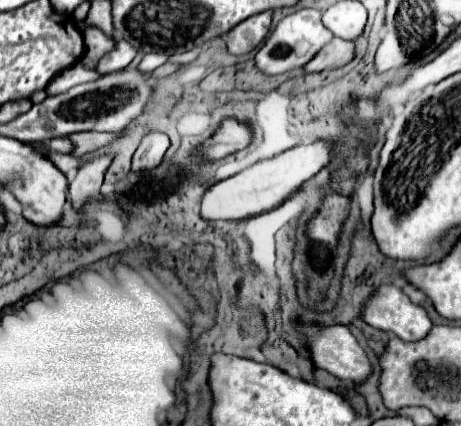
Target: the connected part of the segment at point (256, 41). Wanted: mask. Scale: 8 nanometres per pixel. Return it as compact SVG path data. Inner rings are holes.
M264 11L264 13L244 19L234 29L230 29L228 35L224 35L228 51L232 55L250 53L266 39L270 25L272 25L272 11Z

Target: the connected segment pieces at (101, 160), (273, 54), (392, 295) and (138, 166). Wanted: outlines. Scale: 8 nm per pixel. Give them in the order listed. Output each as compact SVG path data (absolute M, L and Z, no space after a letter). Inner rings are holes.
M96 157L78 169L76 179L70 183L70 199L76 211L82 211L82 207L90 201L102 201L100 185L110 161L110 157Z
M300 9L300 11L284 17L276 25L276 29L270 33L266 43L256 53L256 67L264 75L280 75L280 73L288 73L288 71L300 69L308 61L312 61L314 55L324 45L328 45L332 39L334 39L334 35L320 21L320 11L316 11L316 9Z
M380 285L364 303L360 317L380 331L392 331L402 341L420 341L432 329L426 311L414 305L398 287Z
M148 133L132 157L132 171L150 171L162 163L170 141L164 133Z

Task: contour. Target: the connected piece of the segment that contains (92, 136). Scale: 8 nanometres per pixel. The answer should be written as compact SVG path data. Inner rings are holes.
M86 131L86 133L72 133L68 135L70 141L74 141L76 149L74 149L74 157L80 157L84 153L90 153L90 151L96 151L104 145L110 145L114 143L116 139L120 139L124 133L96 133L96 131Z

